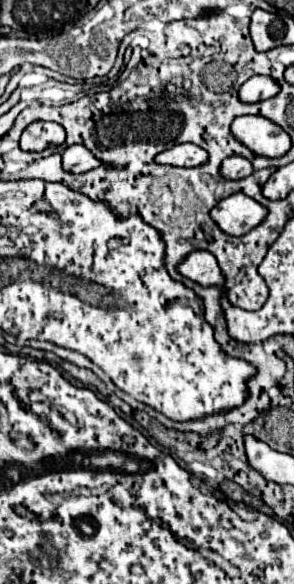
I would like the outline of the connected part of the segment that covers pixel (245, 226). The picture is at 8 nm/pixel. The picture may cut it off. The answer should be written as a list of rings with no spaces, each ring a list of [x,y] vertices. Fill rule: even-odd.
[[[234,193],[222,199],[210,215],[224,233],[240,237],[260,225],[266,219],[268,209],[244,193]]]

